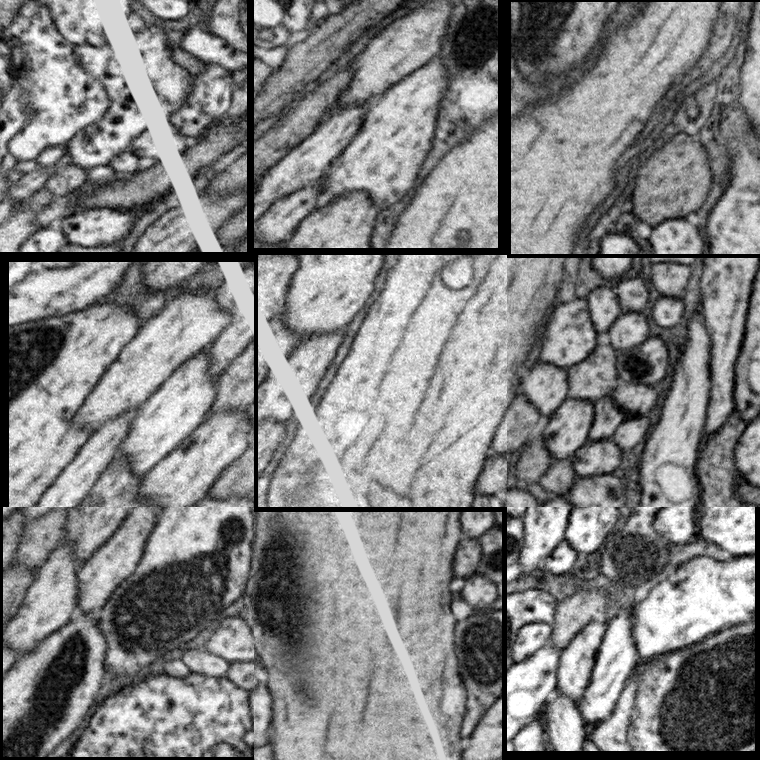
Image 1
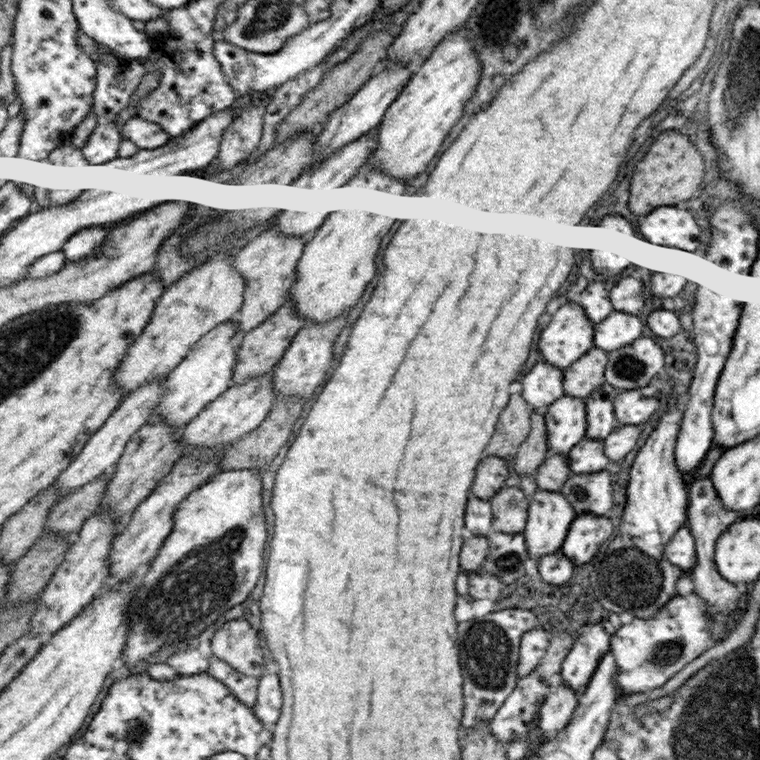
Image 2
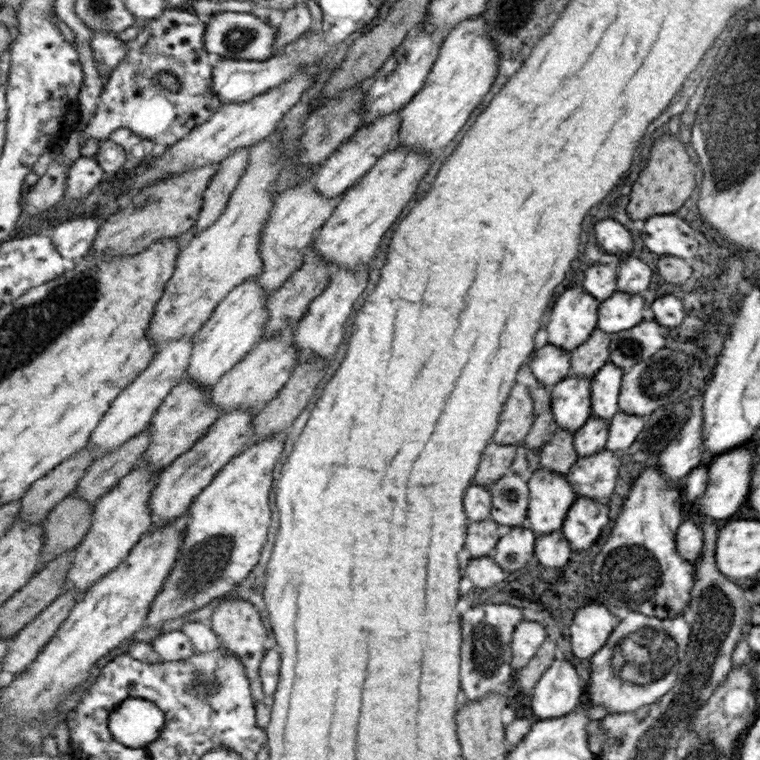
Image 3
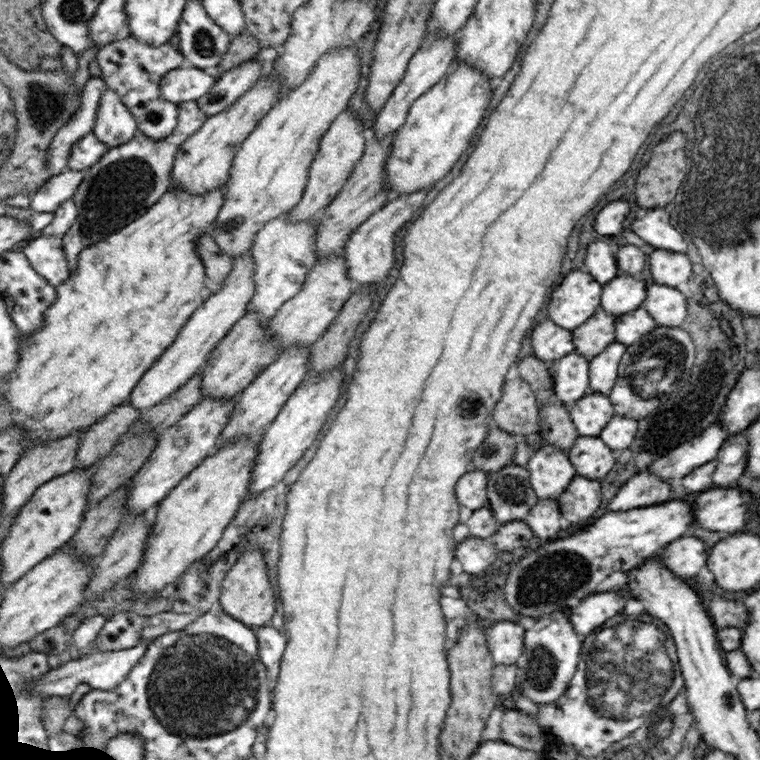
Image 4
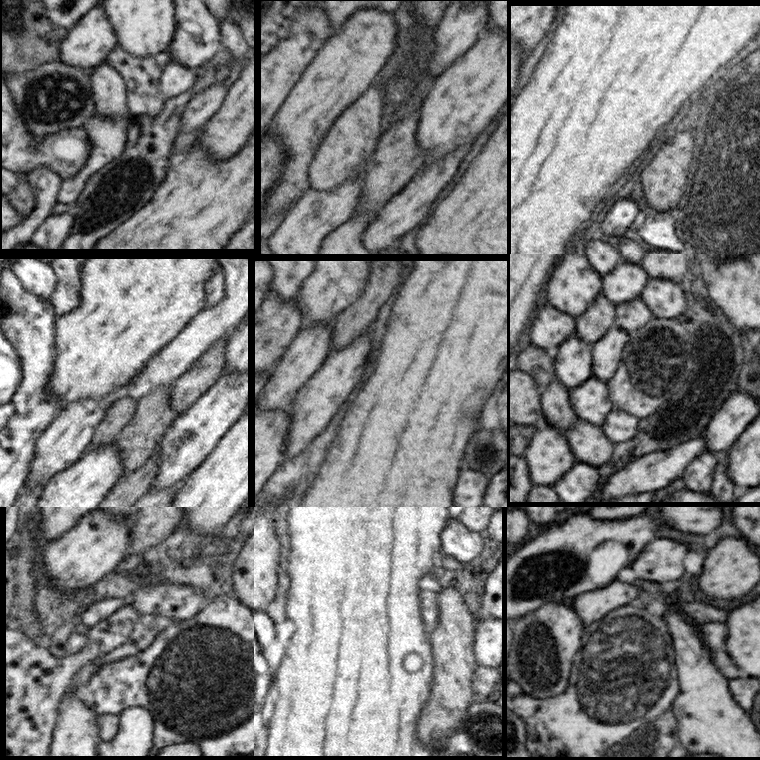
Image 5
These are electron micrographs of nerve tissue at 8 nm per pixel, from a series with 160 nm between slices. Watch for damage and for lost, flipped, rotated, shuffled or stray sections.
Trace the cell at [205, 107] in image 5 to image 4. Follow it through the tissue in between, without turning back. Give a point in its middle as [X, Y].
[234, 81]

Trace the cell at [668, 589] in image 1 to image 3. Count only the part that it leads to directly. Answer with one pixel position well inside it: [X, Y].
[637, 665]

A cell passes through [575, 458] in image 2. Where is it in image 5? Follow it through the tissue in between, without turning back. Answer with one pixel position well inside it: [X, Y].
[591, 401]

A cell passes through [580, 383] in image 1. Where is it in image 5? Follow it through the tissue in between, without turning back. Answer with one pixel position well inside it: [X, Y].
[591, 327]

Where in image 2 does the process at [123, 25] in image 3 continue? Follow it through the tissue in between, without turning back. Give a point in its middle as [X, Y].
[133, 3]

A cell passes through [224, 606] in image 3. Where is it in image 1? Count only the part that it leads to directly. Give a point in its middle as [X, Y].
[234, 641]

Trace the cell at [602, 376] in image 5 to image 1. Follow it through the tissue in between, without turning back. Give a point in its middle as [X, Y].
[609, 415]

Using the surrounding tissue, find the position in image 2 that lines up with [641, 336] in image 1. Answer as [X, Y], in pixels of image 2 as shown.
[631, 346]

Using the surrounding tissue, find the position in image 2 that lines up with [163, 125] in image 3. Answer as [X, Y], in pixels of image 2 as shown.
[164, 119]

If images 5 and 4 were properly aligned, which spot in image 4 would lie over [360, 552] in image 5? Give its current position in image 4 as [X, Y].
[366, 556]

